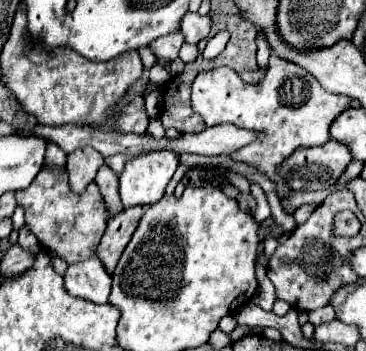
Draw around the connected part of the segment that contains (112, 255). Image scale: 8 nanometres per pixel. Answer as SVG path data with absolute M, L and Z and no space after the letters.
M136 206L136 208L126 208L108 220L108 228L96 248L96 256L100 258L100 262L104 264L104 270L108 274L114 272L116 262L120 260L120 254L124 252L126 244L130 242L142 214L144 214L144 208Z

